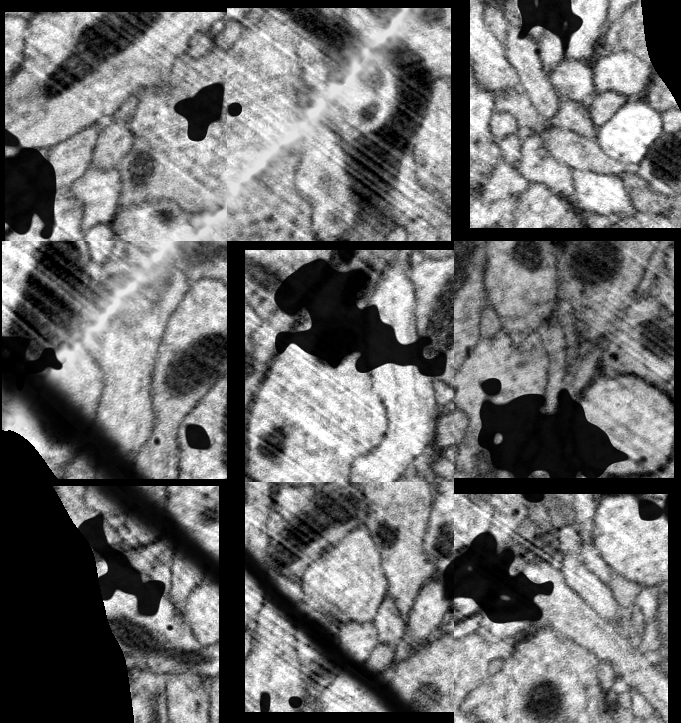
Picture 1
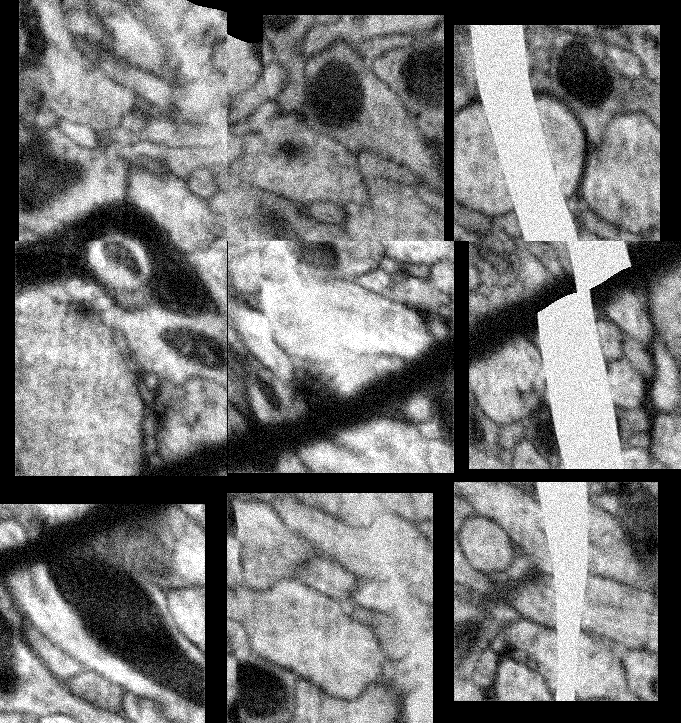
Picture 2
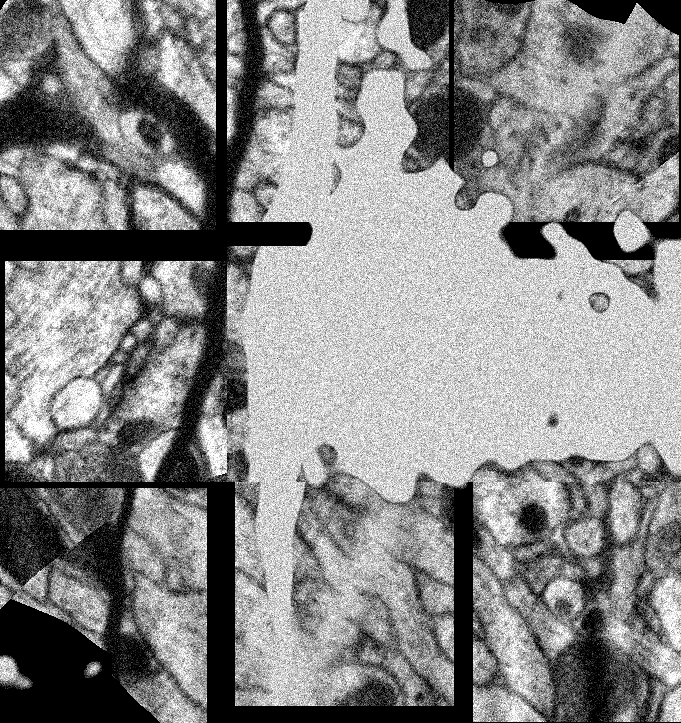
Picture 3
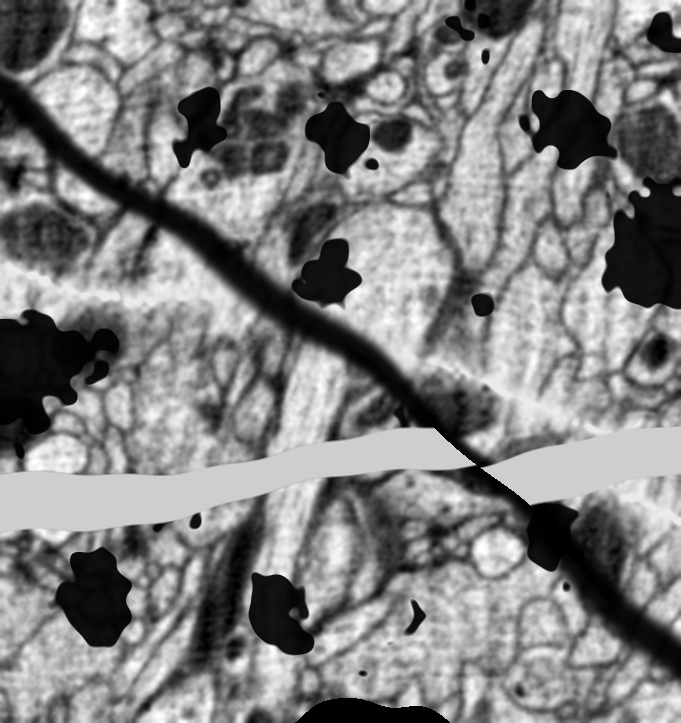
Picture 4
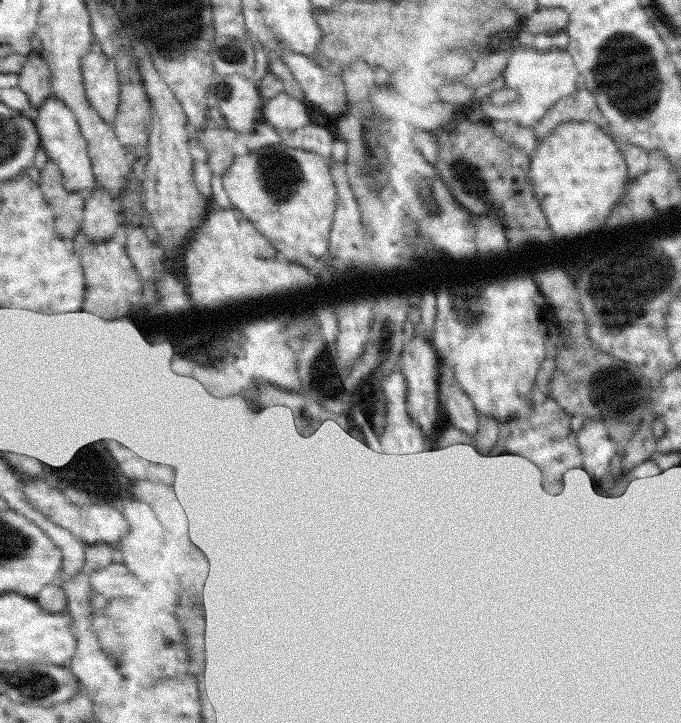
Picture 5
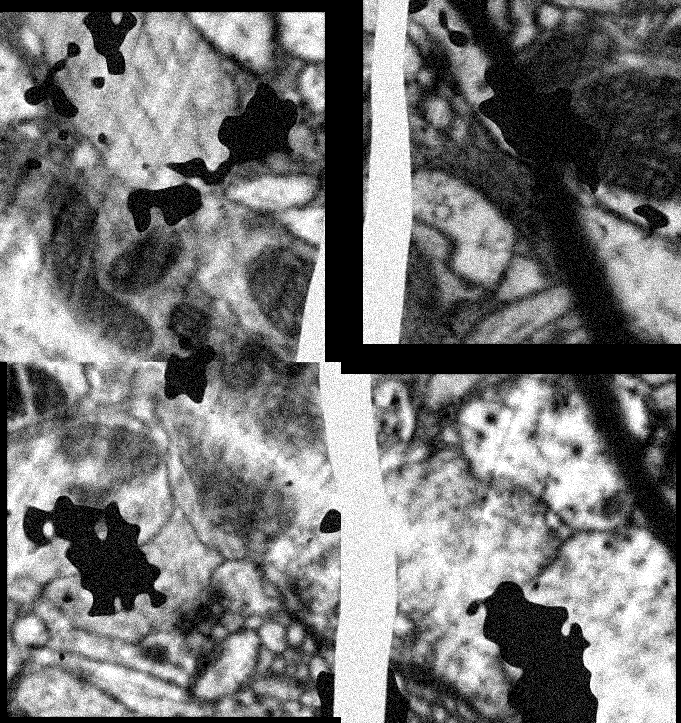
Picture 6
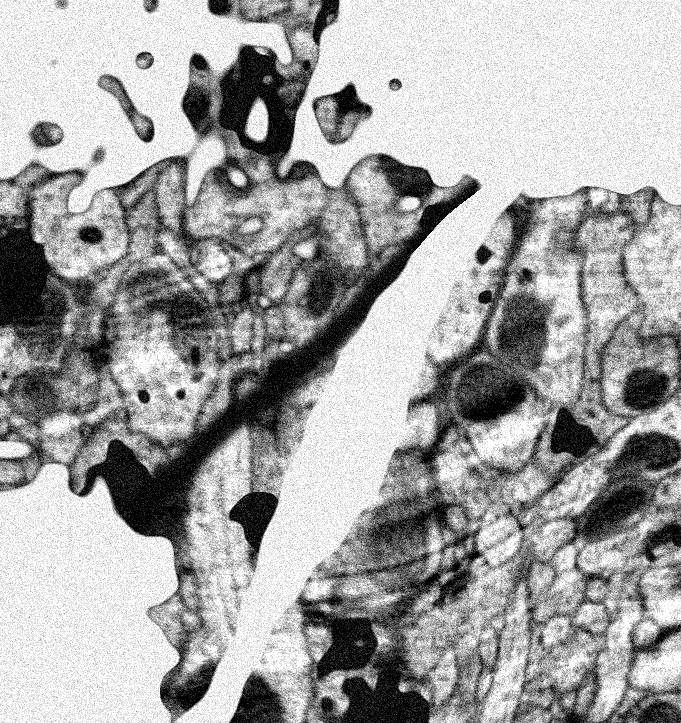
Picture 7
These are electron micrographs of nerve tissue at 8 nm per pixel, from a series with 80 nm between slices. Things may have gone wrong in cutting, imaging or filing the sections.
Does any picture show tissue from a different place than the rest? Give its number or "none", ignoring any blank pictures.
6

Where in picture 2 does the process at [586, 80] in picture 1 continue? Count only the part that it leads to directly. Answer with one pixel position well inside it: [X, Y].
[191, 105]

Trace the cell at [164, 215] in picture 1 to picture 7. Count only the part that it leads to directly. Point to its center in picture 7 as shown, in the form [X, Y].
[500, 537]

